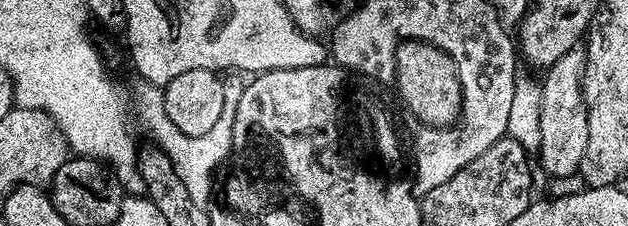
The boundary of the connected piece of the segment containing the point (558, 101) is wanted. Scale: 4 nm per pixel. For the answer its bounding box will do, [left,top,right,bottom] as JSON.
[536,46,588,176]

